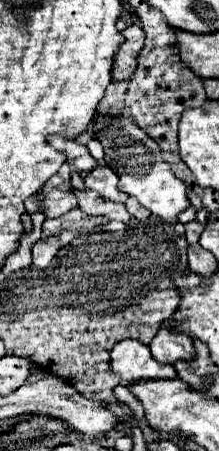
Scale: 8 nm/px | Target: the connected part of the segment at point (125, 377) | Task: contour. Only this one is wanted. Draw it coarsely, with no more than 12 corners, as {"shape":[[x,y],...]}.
{"shape":[[125,339],[111,351],[121,385],[173,379],[173,365],[153,359],[147,345]]}

